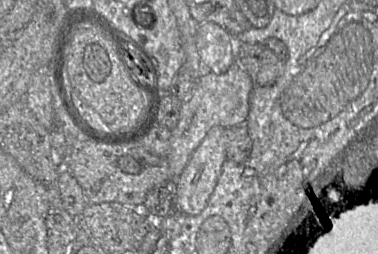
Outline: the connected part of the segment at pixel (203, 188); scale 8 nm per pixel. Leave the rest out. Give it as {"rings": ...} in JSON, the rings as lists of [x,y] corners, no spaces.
{"rings":[[[221,126],[212,127],[192,153],[181,174],[175,180],[169,181],[173,189],[174,211],[197,215],[206,206],[219,179],[222,164],[227,159],[224,145],[224,129]]]}

